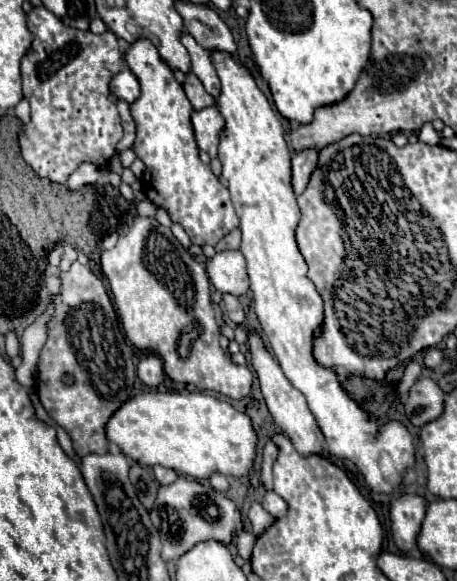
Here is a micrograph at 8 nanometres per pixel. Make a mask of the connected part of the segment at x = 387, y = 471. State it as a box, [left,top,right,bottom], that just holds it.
[212,51,414,493]

